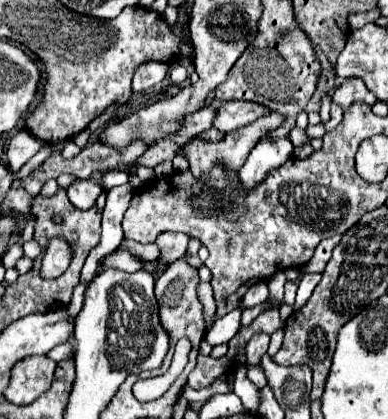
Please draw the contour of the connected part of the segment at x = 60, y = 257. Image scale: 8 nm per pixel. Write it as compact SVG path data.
M56 237L49 241L43 255L43 263L41 263L41 277L43 279L55 279L59 275L63 275L63 271L67 271L69 263L71 263L71 245L67 243L67 239Z

